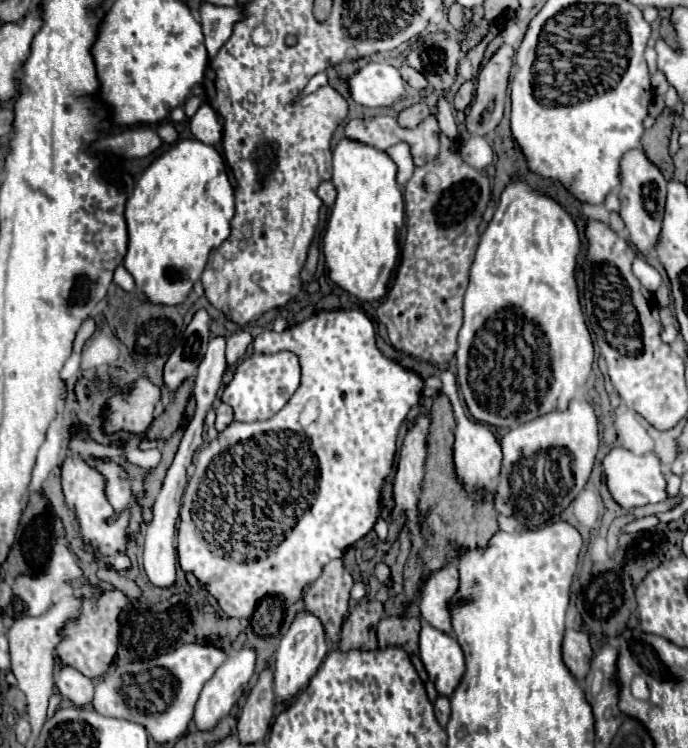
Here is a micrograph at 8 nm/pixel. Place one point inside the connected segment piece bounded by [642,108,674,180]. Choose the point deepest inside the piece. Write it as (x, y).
(655, 141)

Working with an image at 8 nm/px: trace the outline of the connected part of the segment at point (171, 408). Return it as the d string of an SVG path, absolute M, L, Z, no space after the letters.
M194 376L186 378L186 382L182 382L182 386L176 390L172 402L168 404L168 408L164 410L164 414L160 414L152 428L146 432L148 438L156 438L156 440L166 440L172 436L172 432L182 424L184 418L184 410L188 400L192 398L192 388L194 388Z

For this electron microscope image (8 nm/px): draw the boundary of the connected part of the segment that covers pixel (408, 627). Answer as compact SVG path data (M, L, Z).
M386 616L378 624L378 642L384 646L402 646L416 670L424 676L424 666L418 652L418 634L420 634L420 618L404 618L404 616Z

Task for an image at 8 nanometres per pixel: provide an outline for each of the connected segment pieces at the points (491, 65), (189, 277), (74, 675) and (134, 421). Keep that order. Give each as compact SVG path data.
M502 44L500 50L490 58L490 62L480 70L474 102L466 112L466 128L470 134L484 136L500 124L504 114L512 58L512 46Z
M186 138L186 140L178 140L168 152L164 152L160 158L156 158L148 168L146 172L140 176L132 196L128 198L126 202L126 224L128 224L128 252L126 252L126 258L124 258L124 268L132 274L134 282L138 288L144 290L144 294L150 298L150 302L156 302L156 304L182 304L184 298L188 296L188 292L192 290L194 282L200 280L200 274L208 262L208 254L218 248L228 236L230 236L230 220L234 218L234 188L230 184L230 178L228 178L228 170L226 170L226 164L224 164L224 158L220 156L220 152L214 148L214 146L208 146L208 144L202 144L198 142L196 138Z
M64 666L58 672L56 688L58 688L58 692L64 698L72 700L76 706L90 704L90 698L94 696L94 684L92 684L92 680L86 678L82 672L78 672L72 666Z
M148 378L136 380L134 388L128 394L116 394L108 402L108 410L104 412L106 420L106 432L118 432L118 430L130 430L132 434L144 434L152 424L152 412L154 406L160 402L160 388L154 386Z

